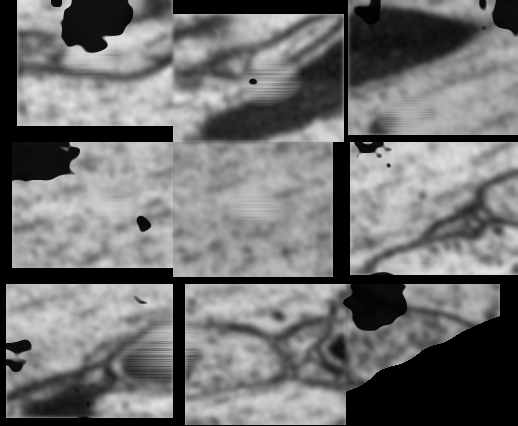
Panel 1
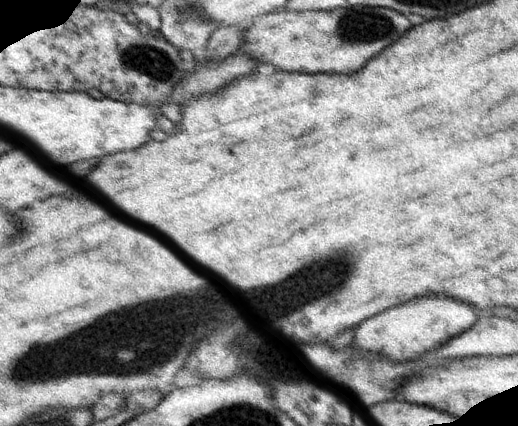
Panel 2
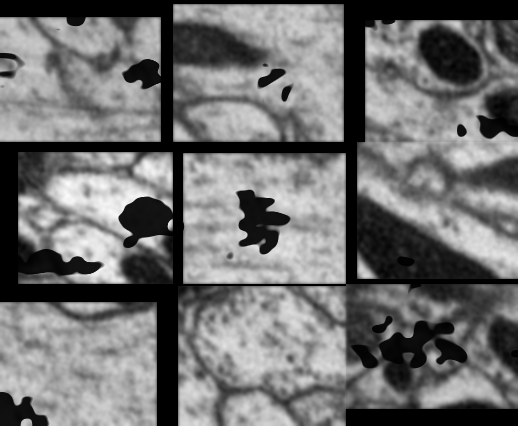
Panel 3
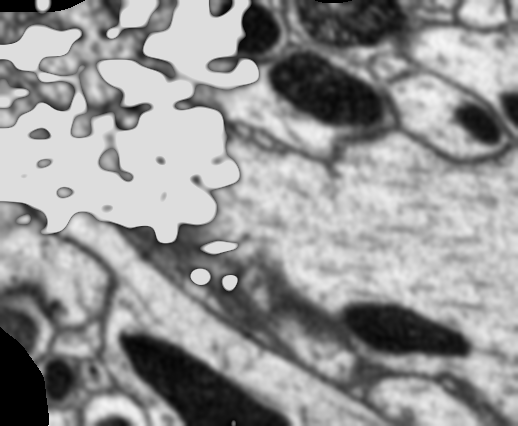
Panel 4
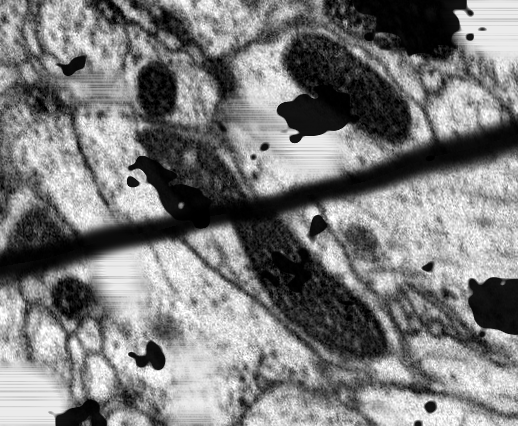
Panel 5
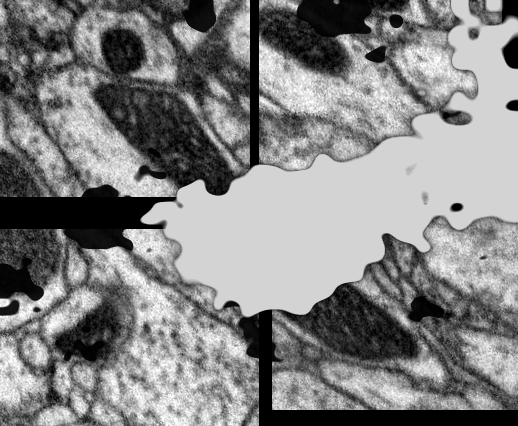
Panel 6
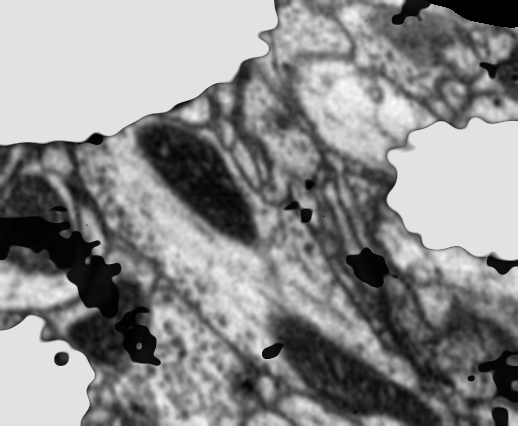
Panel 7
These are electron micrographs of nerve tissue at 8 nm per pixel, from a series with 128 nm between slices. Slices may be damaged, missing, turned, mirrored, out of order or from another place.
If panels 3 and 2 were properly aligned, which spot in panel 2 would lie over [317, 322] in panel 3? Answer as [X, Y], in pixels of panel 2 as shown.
[23, 104]

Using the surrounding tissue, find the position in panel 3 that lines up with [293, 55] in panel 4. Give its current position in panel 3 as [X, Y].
[493, 77]

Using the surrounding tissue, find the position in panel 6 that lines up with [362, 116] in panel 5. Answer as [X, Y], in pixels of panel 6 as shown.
[311, 69]

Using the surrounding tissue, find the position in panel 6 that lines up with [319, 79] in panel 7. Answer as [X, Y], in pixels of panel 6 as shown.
[277, 36]

